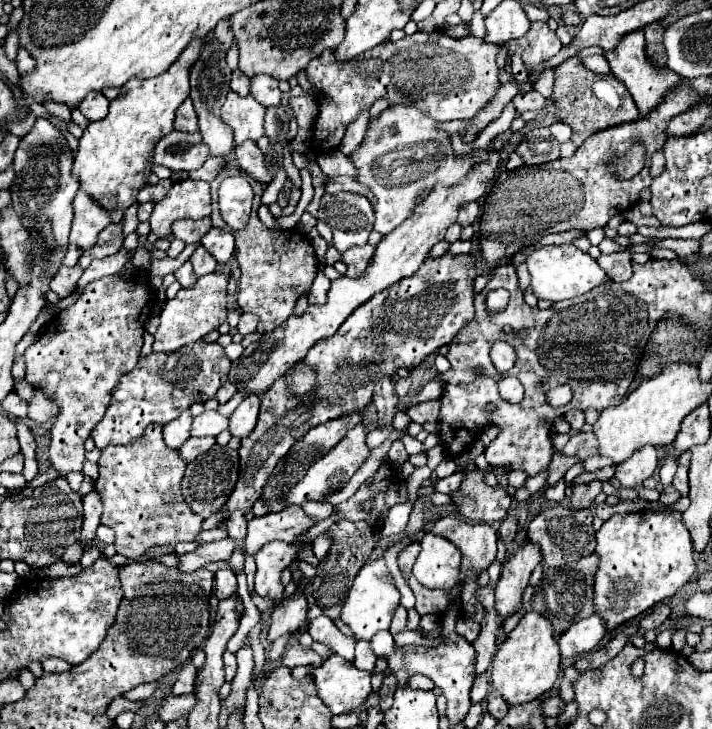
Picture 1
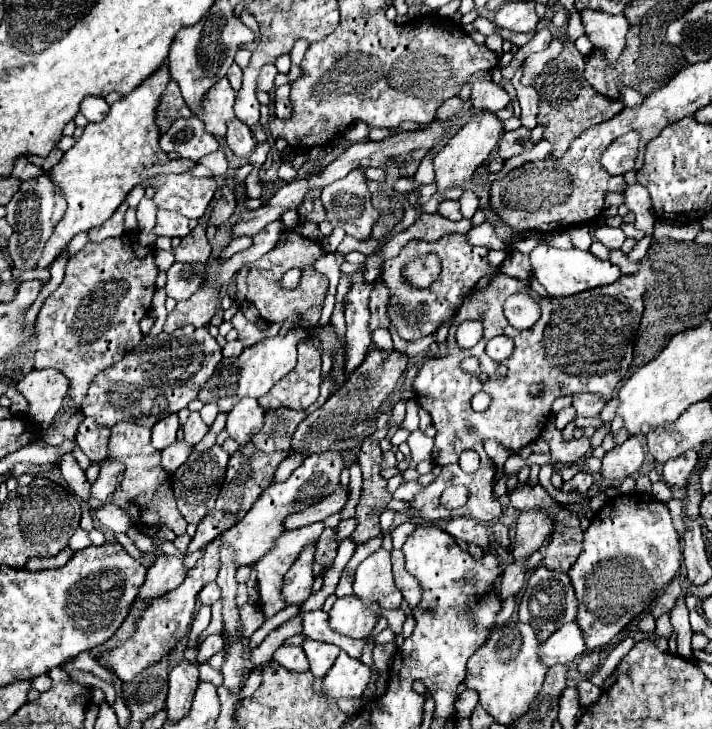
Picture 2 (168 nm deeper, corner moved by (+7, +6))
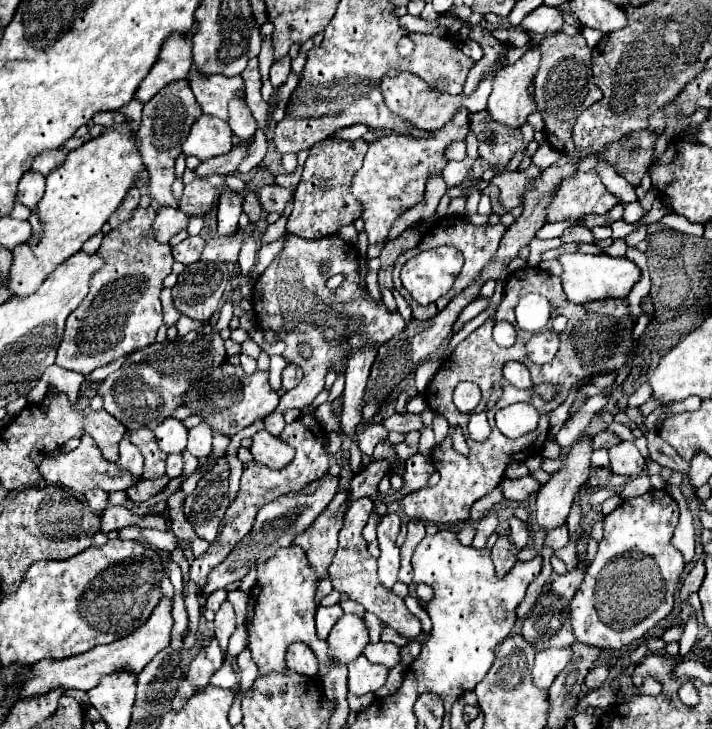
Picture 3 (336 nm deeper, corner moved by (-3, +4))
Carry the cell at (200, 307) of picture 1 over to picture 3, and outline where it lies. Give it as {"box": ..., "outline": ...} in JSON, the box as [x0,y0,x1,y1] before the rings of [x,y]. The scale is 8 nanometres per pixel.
{"box":[286,136,368,240],"outline":[[[336,136],[326,138],[310,148],[310,156],[306,160],[302,178],[296,186],[294,194],[294,210],[288,216],[286,230],[308,240],[320,240],[324,236],[334,234],[338,228],[354,224],[360,214],[362,206],[352,198],[350,186],[356,170],[360,170],[364,154],[368,150],[368,142],[364,138],[348,142]]]}

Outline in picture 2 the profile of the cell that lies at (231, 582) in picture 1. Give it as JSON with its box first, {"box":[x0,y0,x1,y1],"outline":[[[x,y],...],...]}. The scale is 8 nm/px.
{"box":[200,582,220,606],"outline":[[[210,582],[208,586],[202,588],[202,592],[200,592],[200,602],[202,602],[202,604],[212,606],[212,604],[218,602],[218,600],[220,600],[220,588],[218,588],[216,582]]]}

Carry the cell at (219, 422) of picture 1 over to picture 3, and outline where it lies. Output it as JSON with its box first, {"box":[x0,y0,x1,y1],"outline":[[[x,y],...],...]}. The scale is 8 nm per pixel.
{"box":[186,422,212,458],"outline":[[[200,422],[192,430],[188,430],[188,446],[186,450],[196,458],[206,458],[212,450],[212,430]]]}

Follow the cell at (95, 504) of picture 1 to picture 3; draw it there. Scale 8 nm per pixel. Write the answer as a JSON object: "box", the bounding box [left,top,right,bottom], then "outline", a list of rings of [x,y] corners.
{"box":[118,434,144,476],"outline":[[[124,434],[124,438],[120,440],[120,460],[118,460],[118,464],[124,470],[132,472],[134,476],[140,476],[142,474],[142,462],[144,462],[144,458],[142,458],[140,450],[130,442],[128,434]]]}

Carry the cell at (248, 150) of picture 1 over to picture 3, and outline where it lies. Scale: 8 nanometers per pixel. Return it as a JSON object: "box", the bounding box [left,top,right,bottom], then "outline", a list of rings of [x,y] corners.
{"box":[228,96,256,142],"outline":[[[236,96],[232,100],[232,106],[230,106],[230,120],[228,120],[232,132],[242,140],[242,142],[248,142],[254,132],[256,132],[256,120],[252,118],[248,106],[244,106],[244,96]]]}

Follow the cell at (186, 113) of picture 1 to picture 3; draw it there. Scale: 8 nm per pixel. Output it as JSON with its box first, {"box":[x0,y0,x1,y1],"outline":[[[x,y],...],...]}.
{"box":[136,80,202,208],"outline":[[[186,80],[170,82],[168,86],[164,86],[164,90],[160,90],[160,94],[156,94],[150,102],[144,104],[144,116],[142,116],[142,124],[136,138],[140,142],[140,158],[150,172],[150,184],[148,184],[150,196],[160,206],[178,208],[178,200],[172,196],[172,182],[176,178],[174,162],[182,152],[184,138],[188,138],[192,124],[200,116],[202,116],[202,110]]]}

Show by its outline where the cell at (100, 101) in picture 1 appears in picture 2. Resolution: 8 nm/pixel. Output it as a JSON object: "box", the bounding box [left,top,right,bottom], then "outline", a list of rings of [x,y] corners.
{"box":[80,96,108,122],"outline":[[[86,96],[80,104],[80,112],[86,116],[86,120],[90,122],[100,122],[106,114],[108,114],[108,104],[104,98],[100,96]]]}

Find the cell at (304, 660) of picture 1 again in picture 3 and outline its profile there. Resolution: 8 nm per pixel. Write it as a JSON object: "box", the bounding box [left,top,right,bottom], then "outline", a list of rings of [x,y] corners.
{"box":[286,642,318,678],"outline":[[[296,642],[288,648],[286,664],[288,664],[288,668],[296,670],[298,674],[304,674],[304,676],[310,676],[310,678],[316,676],[316,672],[318,672],[316,654],[310,650],[310,646],[306,646],[302,642]]]}

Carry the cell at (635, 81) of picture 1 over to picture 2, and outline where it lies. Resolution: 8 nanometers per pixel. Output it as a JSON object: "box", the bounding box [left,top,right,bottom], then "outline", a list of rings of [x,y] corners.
{"box":[582,10,630,64],"outline":[[[582,10],[582,20],[586,28],[586,36],[596,50],[602,50],[606,60],[614,64],[626,46],[626,36],[630,24],[624,14],[606,14],[606,12],[592,12]]]}

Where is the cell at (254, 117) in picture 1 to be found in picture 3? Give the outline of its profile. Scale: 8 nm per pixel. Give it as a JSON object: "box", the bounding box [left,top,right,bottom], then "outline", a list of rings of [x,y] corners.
{"box":[188,70,244,120],"outline":[[[198,70],[188,72],[188,84],[196,96],[196,102],[202,106],[204,114],[218,116],[220,120],[228,120],[228,104],[234,94],[244,90],[242,76],[226,78],[222,74],[200,74]]]}

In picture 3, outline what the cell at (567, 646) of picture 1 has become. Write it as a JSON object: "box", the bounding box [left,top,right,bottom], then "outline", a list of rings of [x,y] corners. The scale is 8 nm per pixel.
{"box":[532,648,572,690],"outline":[[[548,648],[536,654],[536,664],[532,668],[532,680],[540,690],[548,690],[554,678],[560,674],[560,670],[566,668],[566,664],[572,658],[570,648]]]}

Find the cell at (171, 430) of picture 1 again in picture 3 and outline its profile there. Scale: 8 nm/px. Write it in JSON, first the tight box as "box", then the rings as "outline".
{"box":[154,418,188,454],"outline":[[[166,418],[164,422],[160,422],[160,426],[156,426],[154,434],[156,434],[156,440],[158,440],[160,450],[164,450],[166,454],[184,452],[188,430],[182,426],[180,420]]]}

